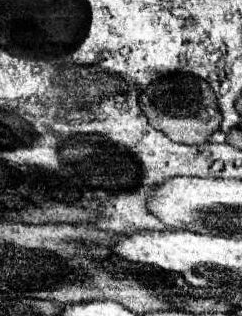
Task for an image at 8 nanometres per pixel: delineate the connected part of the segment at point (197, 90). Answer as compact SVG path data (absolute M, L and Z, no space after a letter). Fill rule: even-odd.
M175 73L167 75L163 79L157 79L151 83L143 93L139 95L139 107L149 119L149 123L165 133L175 143L187 143L187 145L203 145L207 137L219 129L221 113L217 107L217 99L213 95L213 89L207 81L189 75L189 73Z

